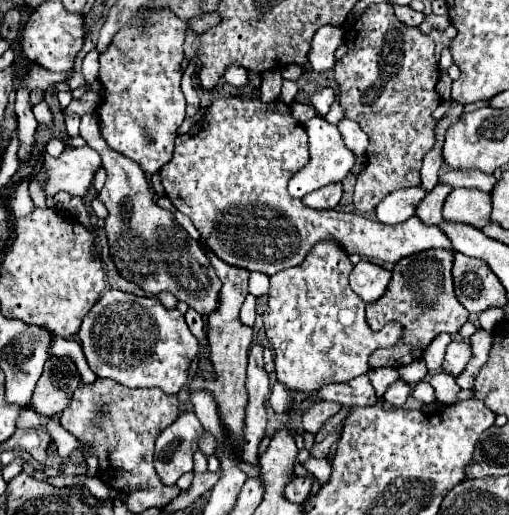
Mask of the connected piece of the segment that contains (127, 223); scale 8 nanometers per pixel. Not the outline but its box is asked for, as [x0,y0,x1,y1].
[81,113,221,315]

